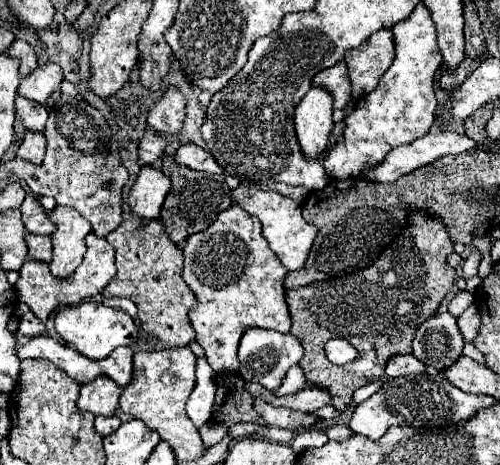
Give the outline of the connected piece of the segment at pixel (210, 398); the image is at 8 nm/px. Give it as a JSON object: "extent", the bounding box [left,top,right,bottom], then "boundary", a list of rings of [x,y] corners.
{"extent":[186,356,214,428],"boundary":[[[196,356],[196,386],[188,396],[186,412],[196,428],[210,420],[210,406],[214,402],[214,370],[204,356]]]}

